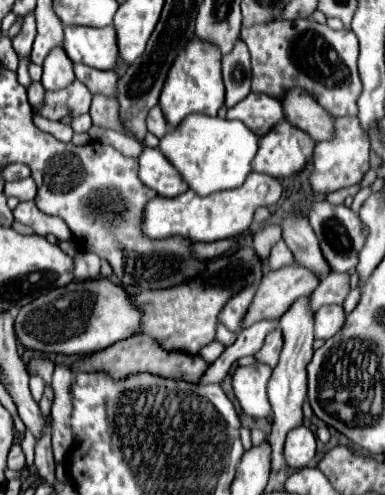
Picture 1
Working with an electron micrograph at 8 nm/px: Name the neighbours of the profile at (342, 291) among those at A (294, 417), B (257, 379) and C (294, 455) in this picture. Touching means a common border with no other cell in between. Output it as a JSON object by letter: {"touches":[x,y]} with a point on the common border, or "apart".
{"A":{"touches":[310,304]},"B":"apart","C":"apart"}

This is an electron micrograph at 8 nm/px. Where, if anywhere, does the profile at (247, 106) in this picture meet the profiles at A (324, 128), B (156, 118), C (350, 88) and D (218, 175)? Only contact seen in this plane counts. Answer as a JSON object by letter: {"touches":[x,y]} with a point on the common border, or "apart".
{"A":{"touches":[282,108]},"B":"apart","C":{"touches":[265,94]},"D":{"touches":[244,124]}}

